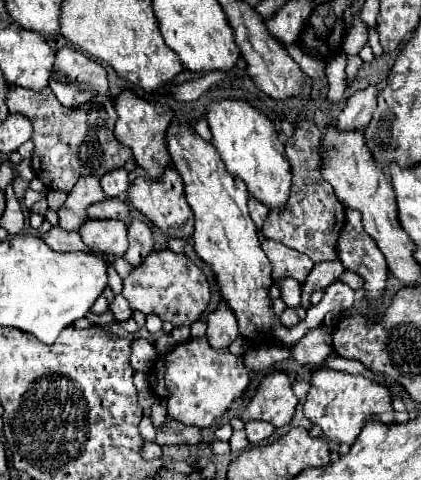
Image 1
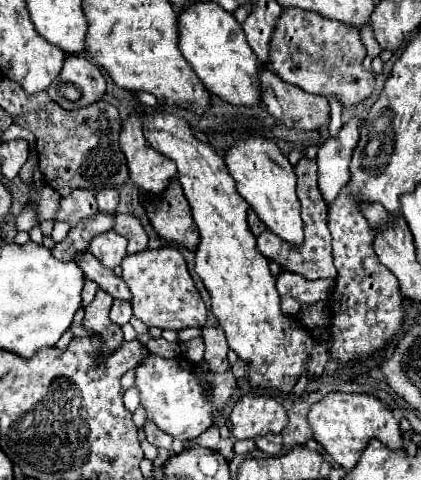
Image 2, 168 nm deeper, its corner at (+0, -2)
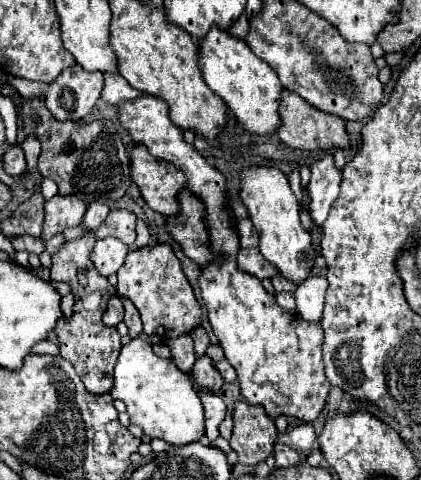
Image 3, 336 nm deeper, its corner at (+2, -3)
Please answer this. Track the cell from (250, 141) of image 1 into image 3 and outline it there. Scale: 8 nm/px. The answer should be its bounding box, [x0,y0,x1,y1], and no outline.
[241,167,317,285]

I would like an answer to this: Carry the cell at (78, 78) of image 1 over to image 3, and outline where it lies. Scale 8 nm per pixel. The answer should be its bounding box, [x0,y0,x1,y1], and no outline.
[6,65,103,121]

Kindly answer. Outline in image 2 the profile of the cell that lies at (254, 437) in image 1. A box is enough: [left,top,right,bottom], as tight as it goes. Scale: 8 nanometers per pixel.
[255,434,283,456]

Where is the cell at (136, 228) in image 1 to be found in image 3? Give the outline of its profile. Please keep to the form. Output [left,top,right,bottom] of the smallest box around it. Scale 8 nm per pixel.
[95,209,135,245]

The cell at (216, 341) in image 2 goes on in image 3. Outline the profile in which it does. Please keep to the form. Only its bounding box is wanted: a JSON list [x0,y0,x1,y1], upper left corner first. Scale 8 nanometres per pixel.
[191,355,223,393]

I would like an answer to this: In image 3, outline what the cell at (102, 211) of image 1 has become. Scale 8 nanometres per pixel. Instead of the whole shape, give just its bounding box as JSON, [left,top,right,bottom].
[51,233,121,393]

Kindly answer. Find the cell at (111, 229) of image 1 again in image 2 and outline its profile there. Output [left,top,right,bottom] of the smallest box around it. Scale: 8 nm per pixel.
[89,230,127,268]

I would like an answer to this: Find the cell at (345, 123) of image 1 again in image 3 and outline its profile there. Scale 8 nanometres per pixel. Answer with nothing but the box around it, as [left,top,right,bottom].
[307,155,341,227]

